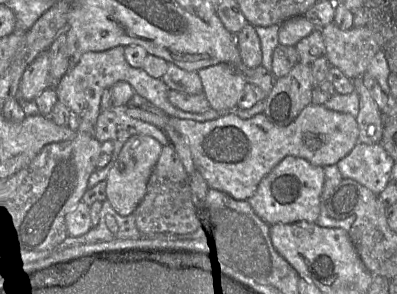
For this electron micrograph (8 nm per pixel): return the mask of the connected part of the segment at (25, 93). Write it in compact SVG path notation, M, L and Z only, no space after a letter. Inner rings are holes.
M48 51L39 54L25 69L21 78L16 98L31 101L49 87L50 58Z

